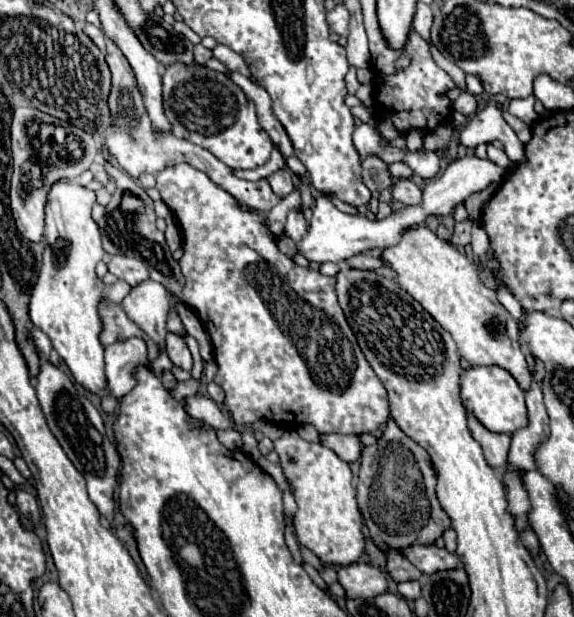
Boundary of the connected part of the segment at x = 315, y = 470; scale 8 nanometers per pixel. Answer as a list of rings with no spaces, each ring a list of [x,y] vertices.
[[[286,431],[274,441],[274,451],[280,455],[284,477],[294,485],[298,511],[294,515],[294,529],[298,543],[308,547],[324,565],[350,565],[364,553],[362,515],[356,503],[356,489],[352,485],[352,471],[346,461],[320,443],[304,441],[296,431]]]

